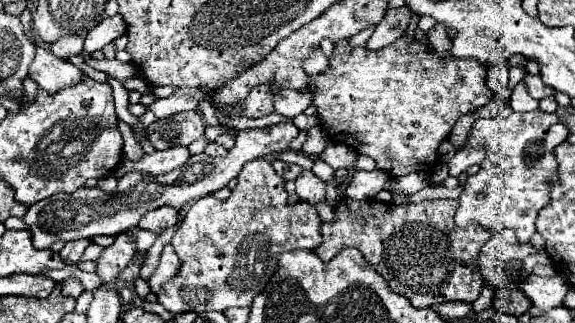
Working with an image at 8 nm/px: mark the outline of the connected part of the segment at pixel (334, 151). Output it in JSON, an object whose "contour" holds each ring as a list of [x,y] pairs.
{"contour":[[[330,143],[322,153],[320,153],[320,159],[326,161],[332,169],[340,169],[340,167],[346,167],[346,169],[352,169],[356,165],[356,149],[348,149],[344,143]]]}

